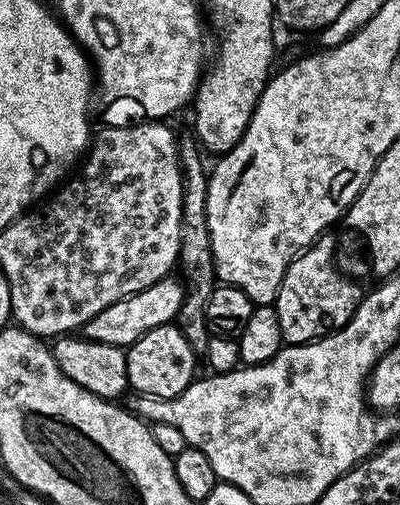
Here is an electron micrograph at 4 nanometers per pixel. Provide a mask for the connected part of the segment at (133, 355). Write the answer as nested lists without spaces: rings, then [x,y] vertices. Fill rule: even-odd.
[[[175,323],[150,330],[150,334],[138,338],[138,342],[134,342],[132,347],[127,349],[126,355],[131,391],[142,396],[174,398],[182,394],[182,390],[186,390],[197,375],[197,353],[193,352],[190,342],[186,342]]]

